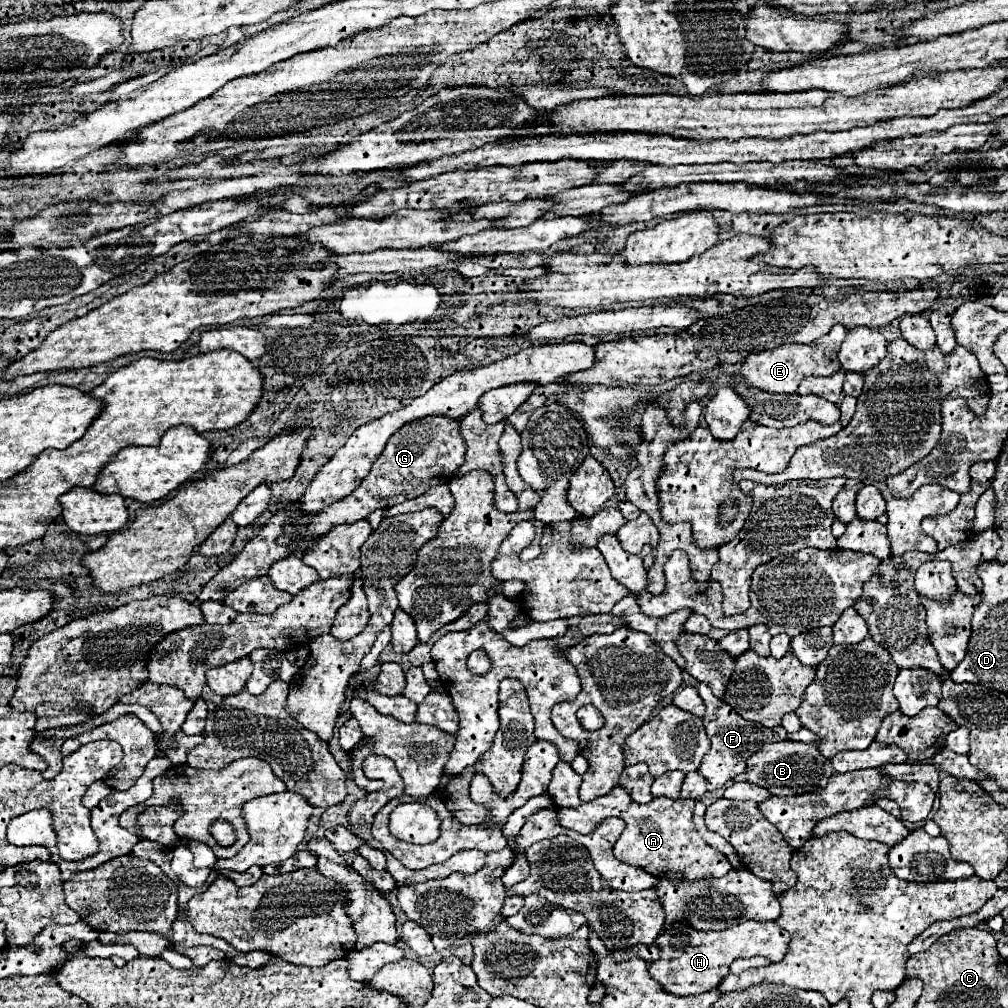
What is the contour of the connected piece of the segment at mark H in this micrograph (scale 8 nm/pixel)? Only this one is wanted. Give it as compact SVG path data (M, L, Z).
M676 921L658 935L656 945L660 949L660 959L650 963L650 973L674 995L698 995L716 989L734 959L762 955L770 961L782 961L788 951L788 943L788 933L784 933L784 929L774 921L744 921L740 927L726 931L698 931L688 923Z

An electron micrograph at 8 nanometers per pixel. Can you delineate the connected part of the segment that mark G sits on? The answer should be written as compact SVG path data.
M424 417L424 421L404 425L400 433L394 433L394 437L390 437L384 453L374 461L368 477L364 477L354 493L350 493L342 501L332 503L320 513L296 521L298 525L306 527L306 539L296 543L296 551L306 551L308 543L314 537L324 535L334 525L366 519L374 509L388 509L406 499L418 497L420 493L426 493L432 485L448 483L456 469L464 463L464 453L464 439L456 429L456 421L450 421L448 417Z

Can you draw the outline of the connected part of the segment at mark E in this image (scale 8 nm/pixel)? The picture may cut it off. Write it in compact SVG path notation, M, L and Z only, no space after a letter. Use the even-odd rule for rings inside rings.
M834 325L830 333L826 333L824 337L816 339L810 345L788 343L788 345L780 345L780 349L752 353L752 355L748 355L744 359L744 363L740 367L742 381L748 387L756 387L756 389L768 391L768 393L796 393L796 389L798 389L798 385L800 385L800 381L804 377L810 377L810 375L826 375L826 377L830 377L832 373L840 371L838 349L840 349L844 337L846 337L844 327Z

